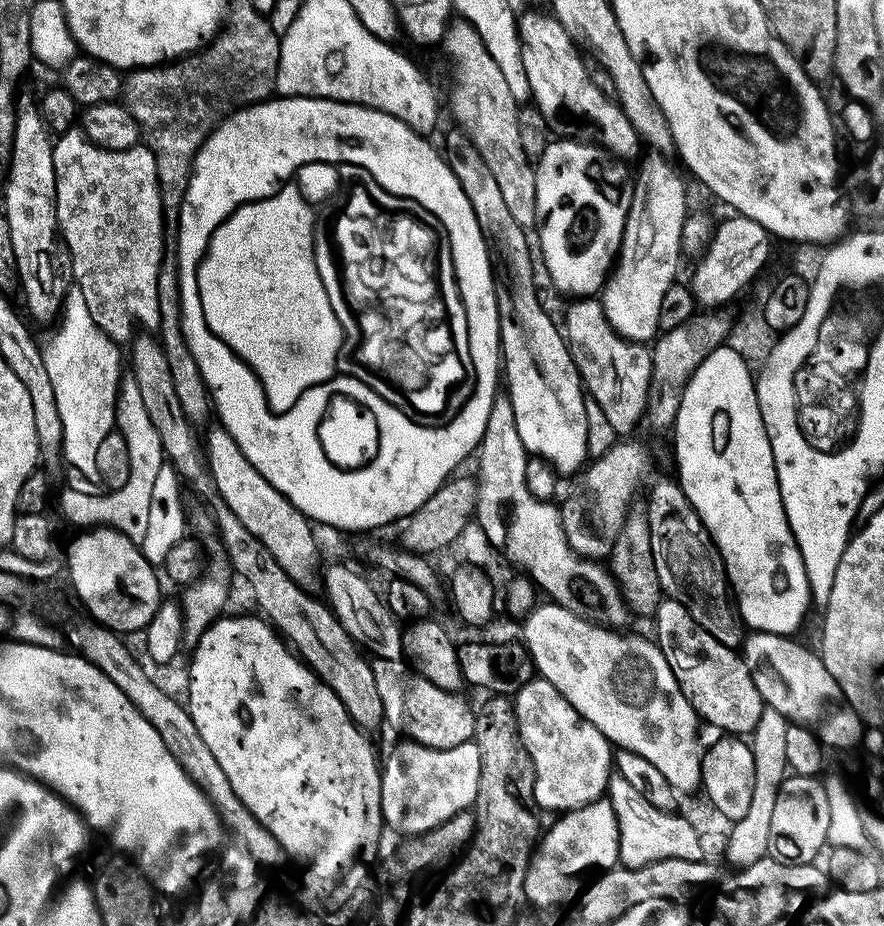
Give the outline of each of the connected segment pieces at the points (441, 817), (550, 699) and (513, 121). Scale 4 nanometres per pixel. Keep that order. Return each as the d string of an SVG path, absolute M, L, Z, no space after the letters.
M405 739L404 744L400 744L392 753L388 756L388 761L383 761L381 778L381 814L383 816L383 823L390 829L397 828L400 834L407 834L413 836L419 832L425 832L426 830L434 830L434 826L438 826L442 822L446 822L450 818L454 818L454 814L471 809L476 803L476 795L478 794L478 774L480 773L480 759L478 758L478 746L474 742L467 744L459 744L454 746L450 750L438 750L437 748L424 748L420 744L416 744L415 741Z
M533 678L521 686L514 696L513 708L516 726L519 730L520 742L531 758L535 768L535 800L543 809L572 811L601 799L608 787L608 780L614 766L614 750L609 741L597 727L584 718L566 702L565 696L543 678Z
M456 18L449 23L442 41L452 59L452 112L461 129L467 132L474 146L486 158L486 166L494 174L502 190L502 199L510 209L510 215L525 230L537 227L536 219L536 169L528 159L520 137L520 108L506 86L506 74L498 70L498 62L490 58L478 30L467 20Z

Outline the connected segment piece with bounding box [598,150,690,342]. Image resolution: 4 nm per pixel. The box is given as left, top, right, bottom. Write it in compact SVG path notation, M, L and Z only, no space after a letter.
M655 150L649 153L648 157L643 157L640 173L635 173L620 251L616 253L614 267L598 296L609 326L633 342L651 341L660 332L658 312L662 296L678 280L676 271L682 261L682 226L690 211L679 170L668 161L665 153Z

